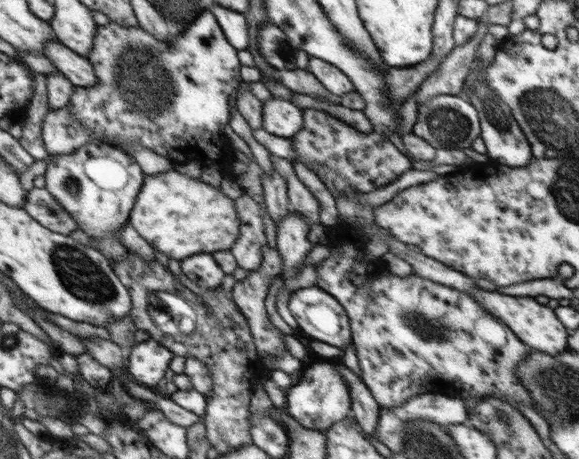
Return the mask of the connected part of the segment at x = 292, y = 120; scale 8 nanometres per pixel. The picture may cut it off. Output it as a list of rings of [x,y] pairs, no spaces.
[[[271,98],[263,102],[263,128],[275,136],[291,138],[303,129],[303,111],[292,101]]]

